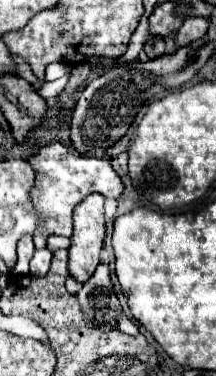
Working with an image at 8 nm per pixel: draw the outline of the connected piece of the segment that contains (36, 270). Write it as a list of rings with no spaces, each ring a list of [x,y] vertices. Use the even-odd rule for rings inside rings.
[[[36,249],[32,261],[30,261],[30,275],[34,277],[44,277],[50,269],[50,259],[52,259],[52,251],[48,249]]]

